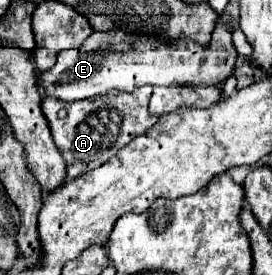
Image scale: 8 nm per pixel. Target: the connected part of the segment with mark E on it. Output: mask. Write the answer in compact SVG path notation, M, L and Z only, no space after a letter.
M106 31L92 33L80 49L62 51L52 69L36 73L36 83L44 89L46 95L62 101L104 95L110 89L130 93L142 85L222 85L226 77L234 71L236 55L236 49L214 51L210 47L202 47L190 41L160 45L152 49L152 41L148 37L124 31Z

